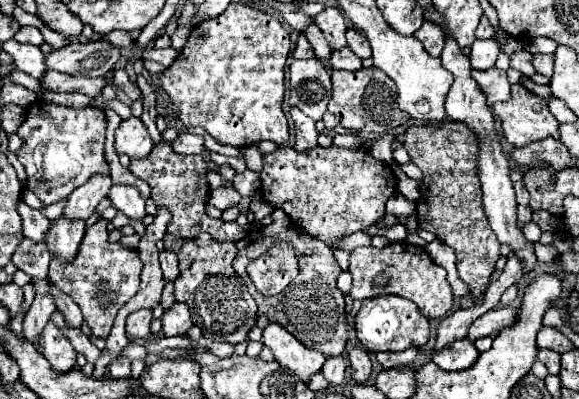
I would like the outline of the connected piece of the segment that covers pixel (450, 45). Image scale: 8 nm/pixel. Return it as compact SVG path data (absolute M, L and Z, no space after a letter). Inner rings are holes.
M449 36L445 38L445 48L443 48L443 54L441 54L441 62L443 62L443 68L449 70L455 76L455 80L449 88L449 94L447 94L447 104L445 104L447 112L449 112L449 118L457 120L457 122L463 122L477 138L477 146L479 146L479 150L477 150L477 176L483 184L483 208L485 208L485 216L489 220L489 226L495 232L497 240L501 244L507 244L513 250L513 254L521 260L523 272L531 274L535 264L537 264L535 244L529 242L525 238L525 234L521 232L521 228L519 228L515 190L513 190L513 184L511 184L511 178L509 178L509 158L503 152L501 142L499 142L499 134L495 130L495 114L485 104L485 94L479 90L477 82L471 78L469 58L463 52L459 52L455 40L449 40Z

